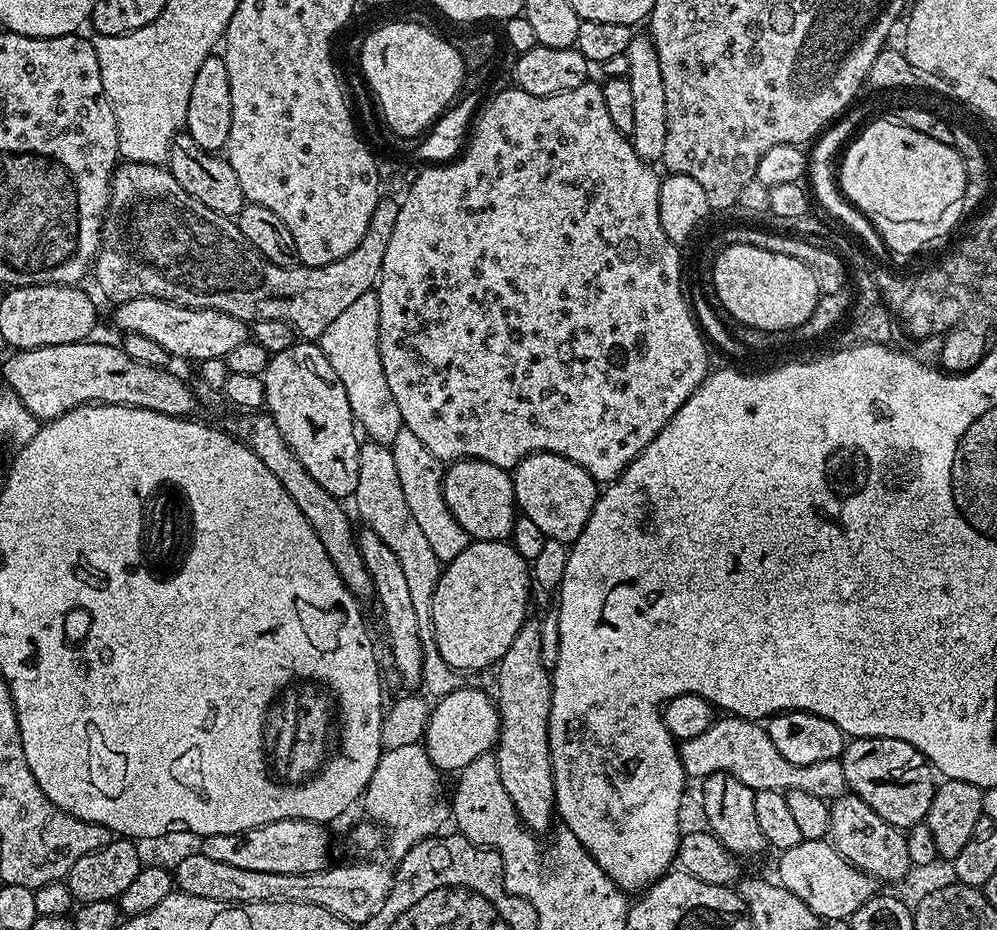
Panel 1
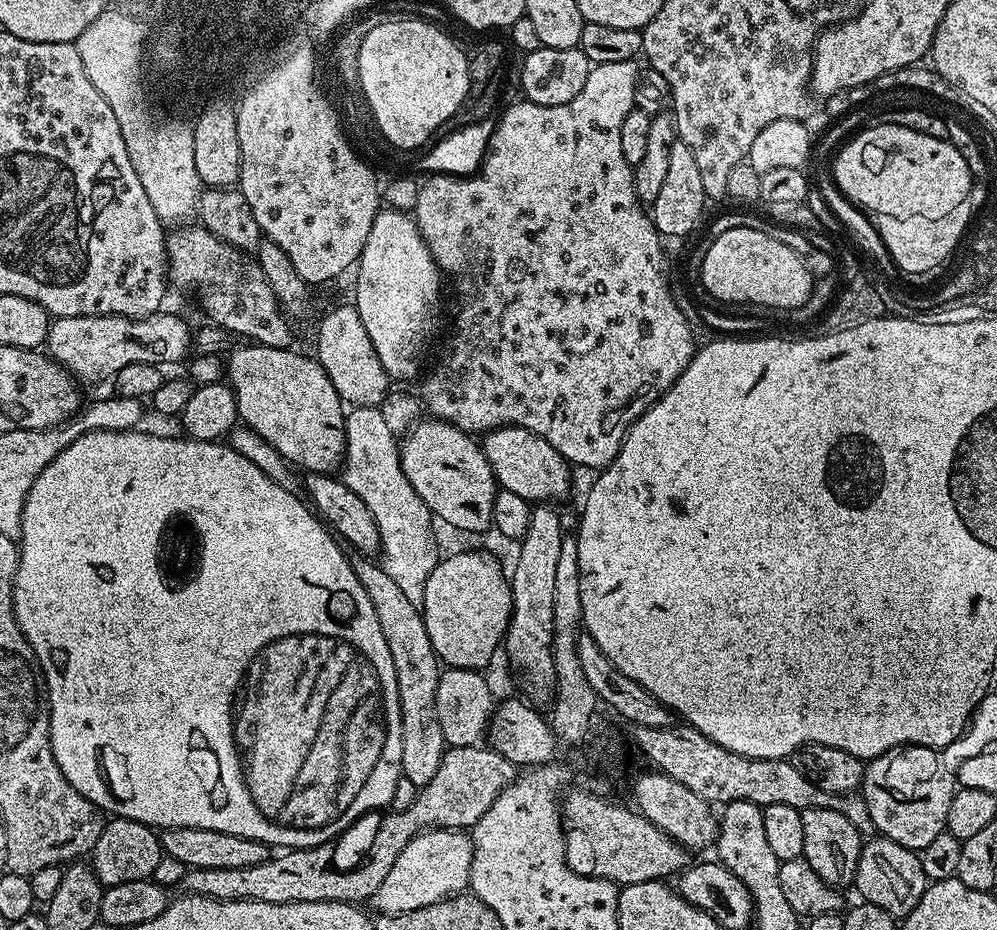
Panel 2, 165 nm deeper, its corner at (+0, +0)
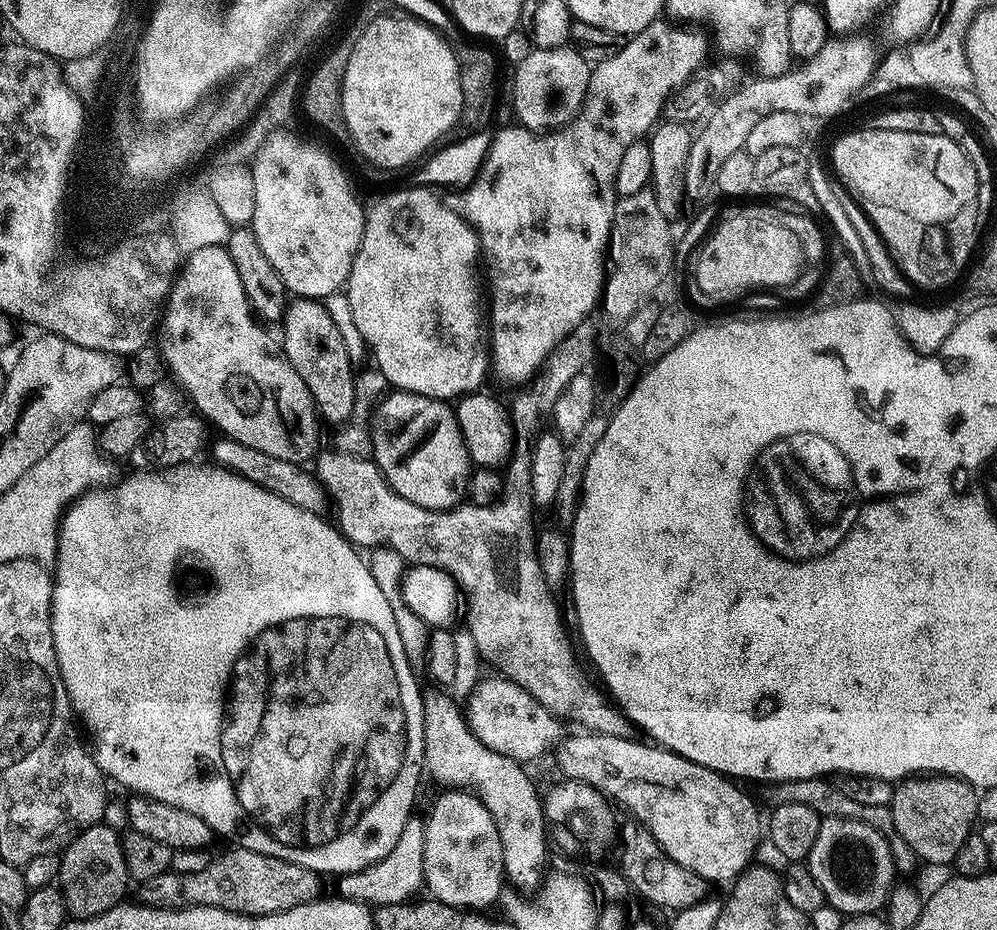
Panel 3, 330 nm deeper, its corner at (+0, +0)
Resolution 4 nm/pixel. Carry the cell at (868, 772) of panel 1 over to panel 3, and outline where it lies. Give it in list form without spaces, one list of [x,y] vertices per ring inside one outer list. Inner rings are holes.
[[[913,774],[893,787],[890,811],[902,842],[917,858],[923,863],[951,865],[958,846],[973,835],[977,799],[977,789],[966,780],[943,774]]]

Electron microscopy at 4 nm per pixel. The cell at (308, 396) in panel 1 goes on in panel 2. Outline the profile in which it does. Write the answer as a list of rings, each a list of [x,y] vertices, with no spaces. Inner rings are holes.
[[[255,342],[245,343],[245,348],[236,346],[226,360],[226,380],[230,385],[236,405],[238,417],[247,427],[254,429],[278,454],[282,454],[288,463],[308,474],[332,474],[343,465],[344,420],[346,405],[341,400],[338,390],[334,390],[334,382],[320,365],[320,361],[311,355],[303,356],[300,352],[292,352],[291,347],[271,348]]]

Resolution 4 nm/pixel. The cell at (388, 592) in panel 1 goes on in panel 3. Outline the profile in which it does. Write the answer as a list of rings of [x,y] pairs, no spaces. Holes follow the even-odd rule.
[[[220,438],[220,441],[215,444],[216,441],[210,448],[211,459],[221,467],[229,468],[250,482],[268,488],[274,494],[278,494],[278,498],[286,498],[286,502],[294,502],[294,506],[302,506],[302,510],[310,510],[310,514],[315,516],[324,516],[327,513],[327,508],[329,510],[328,489],[309,469],[309,473],[304,469],[307,467],[303,463],[286,462],[286,458],[270,458],[270,454],[250,450],[250,446],[242,446],[237,440]]]

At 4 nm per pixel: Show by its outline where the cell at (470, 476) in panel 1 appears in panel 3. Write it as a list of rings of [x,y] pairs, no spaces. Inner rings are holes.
[[[392,390],[376,404],[375,414],[376,417],[372,420],[370,456],[393,492],[435,512],[447,512],[449,508],[457,507],[467,497],[468,480],[472,477],[474,465],[468,456],[453,405],[422,394]]]

